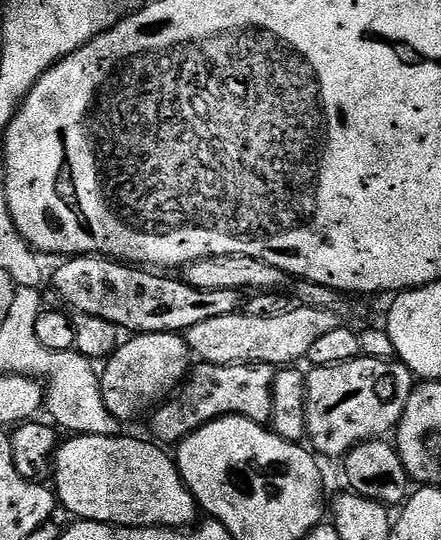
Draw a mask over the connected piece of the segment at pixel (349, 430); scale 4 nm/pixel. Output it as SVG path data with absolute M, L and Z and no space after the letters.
M368 357L350 360L341 366L309 369L307 441L317 455L343 459L353 448L374 438L391 435L412 395L414 375L403 362Z

